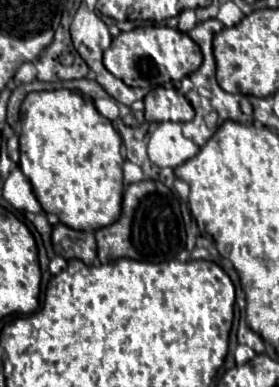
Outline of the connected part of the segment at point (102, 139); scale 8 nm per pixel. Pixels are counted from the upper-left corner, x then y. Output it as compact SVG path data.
M72 90L32 92L22 102L20 110L19 168L30 180L32 190L46 214L56 214L58 220L74 230L98 230L116 220L122 208L122 140L112 122L100 116L94 102Z

